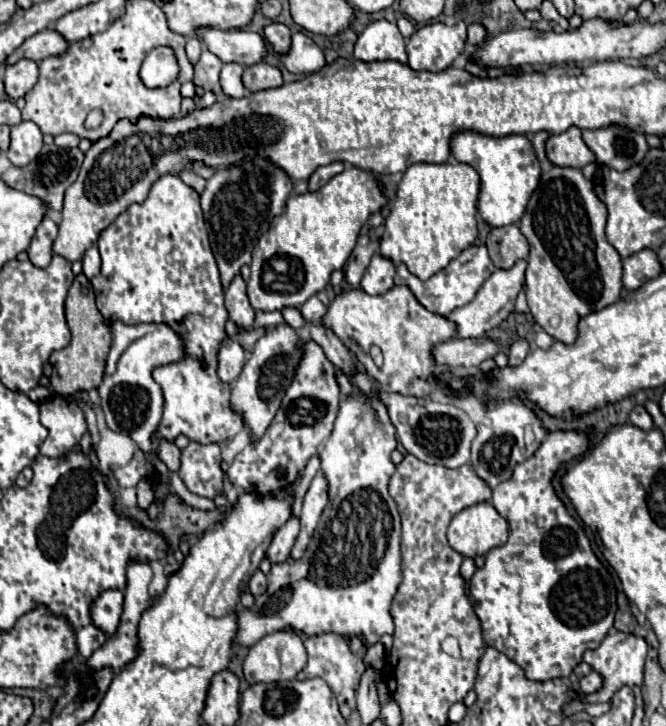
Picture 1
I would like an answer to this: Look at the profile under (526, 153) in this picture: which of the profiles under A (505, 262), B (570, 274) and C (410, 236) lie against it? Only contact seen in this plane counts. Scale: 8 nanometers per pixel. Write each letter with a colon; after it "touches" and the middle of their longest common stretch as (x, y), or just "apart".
A: touches (504, 226)
B: touches (529, 198)
C: touches (479, 180)

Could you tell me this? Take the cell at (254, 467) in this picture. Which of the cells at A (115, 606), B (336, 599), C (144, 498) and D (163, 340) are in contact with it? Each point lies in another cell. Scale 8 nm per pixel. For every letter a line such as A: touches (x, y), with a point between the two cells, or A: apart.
A: apart
B: touches (332, 428)
C: apart
D: apart

